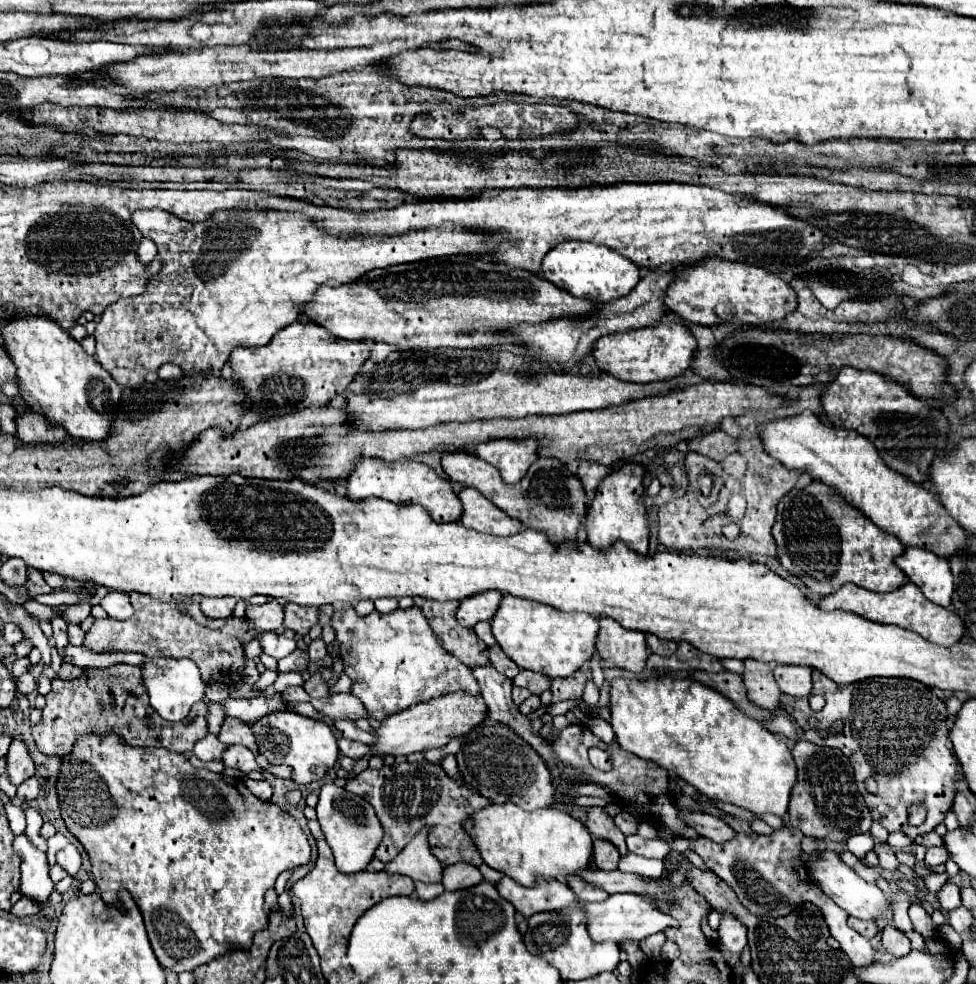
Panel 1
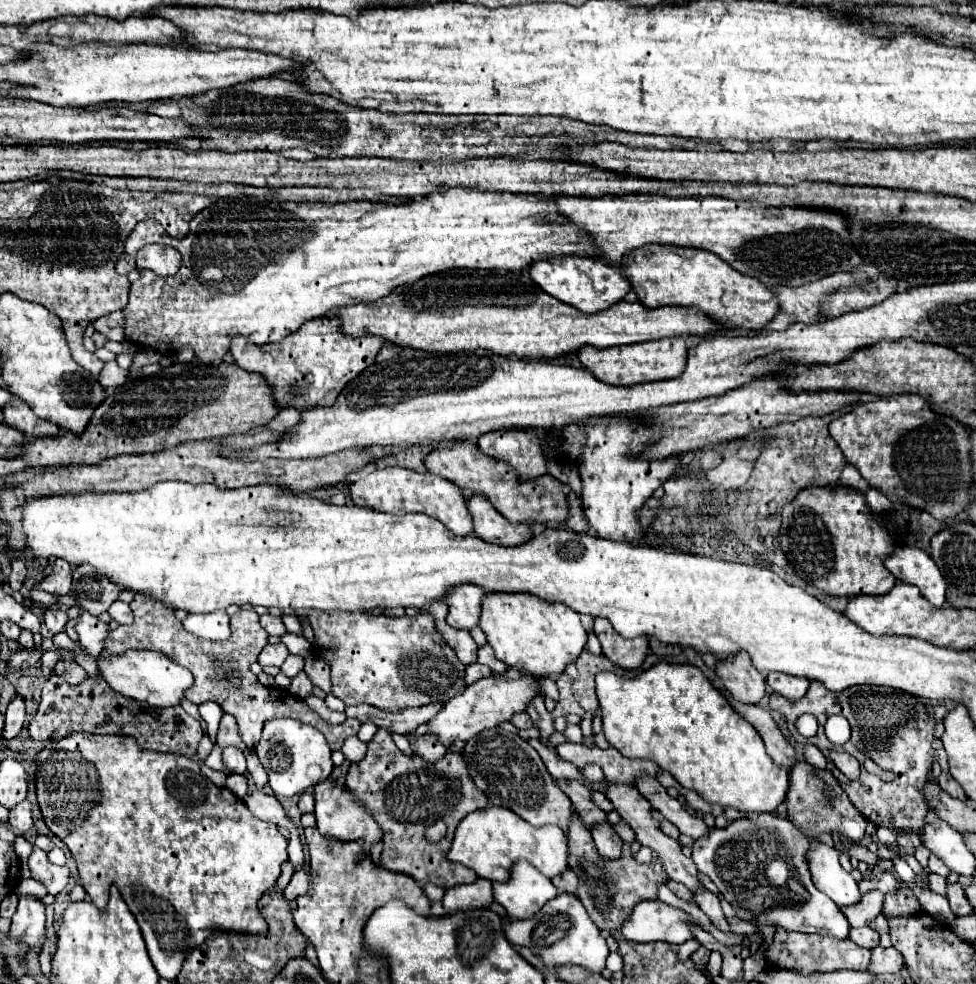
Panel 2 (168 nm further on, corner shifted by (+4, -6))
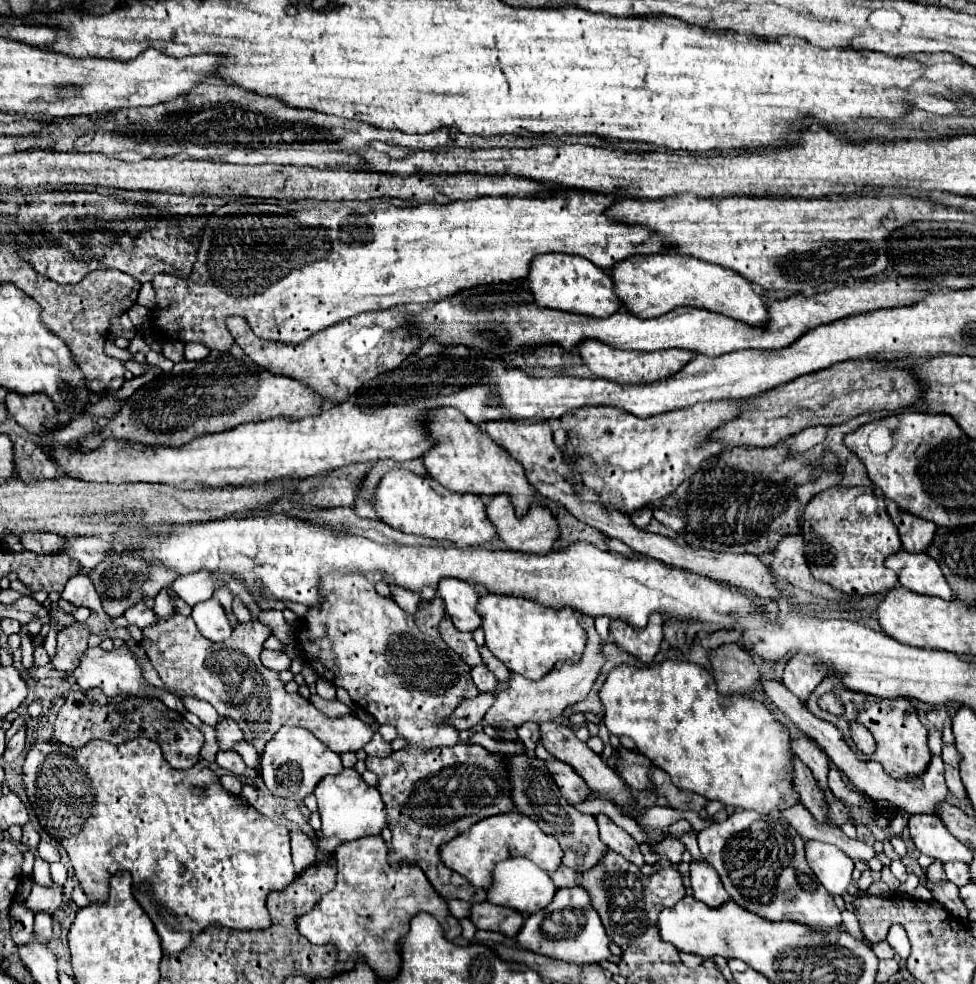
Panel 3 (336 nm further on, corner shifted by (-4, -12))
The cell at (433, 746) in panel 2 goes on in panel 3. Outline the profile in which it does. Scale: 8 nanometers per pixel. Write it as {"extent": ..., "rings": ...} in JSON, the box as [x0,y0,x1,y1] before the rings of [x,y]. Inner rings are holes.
{"extent":[296,571,476,749],"rings":[[[332,571],[320,581],[320,605],[310,607],[304,617],[304,627],[296,635],[296,649],[306,653],[310,667],[326,681],[336,687],[344,687],[352,701],[366,709],[378,723],[388,723],[396,727],[398,735],[420,749],[432,747],[452,747],[460,743],[458,729],[448,727],[444,719],[470,697],[476,697],[476,689],[470,667],[440,639],[438,623],[444,619],[442,599],[436,595],[430,601],[420,601],[414,613],[406,613],[396,605],[394,599],[380,597],[374,583],[362,573],[342,573]]]}

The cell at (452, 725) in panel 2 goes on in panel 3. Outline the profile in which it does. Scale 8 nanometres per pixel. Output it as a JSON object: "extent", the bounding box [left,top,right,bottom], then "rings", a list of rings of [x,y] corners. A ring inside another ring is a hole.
{"extent":[482,615,606,727],"rings":[[[580,615],[580,625],[588,633],[588,645],[586,645],[586,651],[584,651],[582,659],[578,663],[558,663],[540,681],[528,681],[526,677],[514,673],[510,677],[510,685],[506,689],[494,691],[496,693],[496,703],[492,705],[488,715],[484,715],[482,725],[500,727],[502,723],[510,721],[512,725],[518,727],[518,725],[522,725],[526,721],[534,721],[534,723],[554,721],[556,717],[560,717],[564,713],[566,707],[582,701],[588,695],[588,691],[592,689],[592,683],[596,681],[596,677],[598,677],[598,673],[600,673],[606,659],[602,655],[602,639],[594,629],[594,617]]]}

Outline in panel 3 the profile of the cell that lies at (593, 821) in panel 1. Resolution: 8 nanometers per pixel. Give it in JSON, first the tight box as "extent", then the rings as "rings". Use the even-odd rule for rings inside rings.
{"extent":[546,759,590,803],"rings":[[[550,759],[550,761],[546,761],[546,769],[552,775],[554,783],[558,785],[558,789],[566,801],[576,803],[576,801],[588,799],[590,789],[586,787],[584,779],[580,779],[580,775],[576,775],[576,771],[572,771],[572,767],[568,763],[562,763],[558,759]]]}

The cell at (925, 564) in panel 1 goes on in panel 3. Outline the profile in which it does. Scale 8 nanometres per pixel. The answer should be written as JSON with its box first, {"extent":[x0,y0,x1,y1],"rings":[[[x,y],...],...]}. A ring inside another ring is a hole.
{"extent":[886,549,952,601],"rings":[[[900,549],[898,553],[886,557],[886,565],[898,575],[902,587],[914,593],[936,595],[946,601],[952,599],[952,589],[946,583],[938,563],[926,553],[908,553]]]}

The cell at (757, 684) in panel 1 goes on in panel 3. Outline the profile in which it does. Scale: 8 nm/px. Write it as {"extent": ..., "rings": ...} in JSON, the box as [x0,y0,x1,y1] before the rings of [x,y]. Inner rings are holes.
{"extent":[710,643,760,695],"rings":[[[736,643],[710,649],[710,665],[720,695],[748,693],[760,679],[754,659]]]}

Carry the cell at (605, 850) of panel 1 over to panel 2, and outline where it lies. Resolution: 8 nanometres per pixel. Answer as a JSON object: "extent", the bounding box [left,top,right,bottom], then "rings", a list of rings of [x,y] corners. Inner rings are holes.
{"extent":[592,823,622,859],"rings":[[[610,823],[608,825],[598,825],[592,831],[592,837],[594,837],[598,853],[604,859],[618,859],[620,857],[620,853],[622,853],[622,839],[618,837],[618,833],[614,831],[614,827]]]}

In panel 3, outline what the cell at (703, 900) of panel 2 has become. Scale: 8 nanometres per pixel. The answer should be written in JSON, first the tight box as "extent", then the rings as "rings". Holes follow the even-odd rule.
{"extent":[690,861,730,907],"rings":[[[690,861],[690,885],[694,891],[694,899],[706,903],[708,907],[720,907],[730,899],[716,869],[706,861]]]}

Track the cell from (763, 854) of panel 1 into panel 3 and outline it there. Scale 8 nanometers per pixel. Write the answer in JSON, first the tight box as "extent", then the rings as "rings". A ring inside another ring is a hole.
{"extent":[698,809,842,927],"rings":[[[738,809],[726,821],[702,829],[698,845],[704,859],[718,871],[724,889],[740,907],[770,921],[792,919],[812,927],[838,927],[842,923],[830,893],[804,859],[804,839],[796,835],[786,819]]]}

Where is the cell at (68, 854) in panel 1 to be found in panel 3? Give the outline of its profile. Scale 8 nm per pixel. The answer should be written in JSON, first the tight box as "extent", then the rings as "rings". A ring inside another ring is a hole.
{"extent":[22,885,62,915],"rings":[[[34,885],[32,893],[28,895],[28,899],[22,903],[26,909],[30,909],[32,913],[48,913],[54,915],[56,909],[62,905],[62,887],[60,885],[52,885],[52,889]]]}

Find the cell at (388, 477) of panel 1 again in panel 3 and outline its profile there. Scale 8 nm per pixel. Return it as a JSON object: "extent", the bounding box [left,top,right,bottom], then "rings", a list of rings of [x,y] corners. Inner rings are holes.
{"extent":[374,469,498,547],"rings":[[[392,469],[382,477],[374,495],[374,509],[380,521],[402,533],[444,539],[458,547],[474,547],[498,537],[496,527],[486,517],[486,507],[478,495],[448,491],[428,475],[420,477],[406,469]]]}

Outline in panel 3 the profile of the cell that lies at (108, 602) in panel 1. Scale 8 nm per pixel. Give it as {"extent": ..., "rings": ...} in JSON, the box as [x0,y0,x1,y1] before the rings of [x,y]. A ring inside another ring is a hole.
{"extent":[124,601,156,629],"rings":[[[142,601],[136,603],[136,605],[132,605],[132,607],[124,613],[124,617],[130,621],[130,625],[136,625],[136,627],[140,627],[140,629],[150,627],[150,625],[156,623],[156,615],[154,615],[154,611],[148,609]]]}

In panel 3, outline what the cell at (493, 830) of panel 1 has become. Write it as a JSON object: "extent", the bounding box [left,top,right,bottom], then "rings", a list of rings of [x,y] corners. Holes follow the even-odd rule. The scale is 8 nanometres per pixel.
{"extent":[440,811,564,889],"rings":[[[508,811],[502,815],[482,819],[480,823],[476,823],[476,827],[468,829],[466,833],[456,835],[456,839],[440,847],[440,861],[446,867],[460,873],[474,887],[484,887],[484,889],[488,889],[492,883],[492,871],[496,863],[508,857],[518,857],[518,855],[528,857],[546,873],[552,873],[562,863],[564,853],[556,839],[550,839],[550,835],[542,833],[538,823],[520,811]]]}

